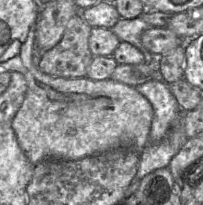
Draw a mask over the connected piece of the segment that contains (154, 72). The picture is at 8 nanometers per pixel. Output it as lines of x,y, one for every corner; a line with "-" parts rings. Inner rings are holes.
153,53
153,59
140,64
118,64
110,79
136,87
150,80
162,80
160,72
160,54

